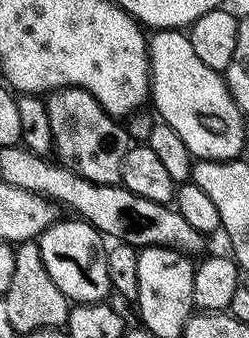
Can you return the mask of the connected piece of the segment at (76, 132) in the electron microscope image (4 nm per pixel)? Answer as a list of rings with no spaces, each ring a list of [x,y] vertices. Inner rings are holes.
[[[57,89],[47,98],[46,104],[50,115],[52,147],[59,164],[99,185],[121,184],[123,163],[130,148],[128,133],[120,126],[123,124],[117,118],[111,117],[102,107],[102,103],[98,103],[98,99],[94,99],[94,95],[90,95],[90,91],[85,89]]]

